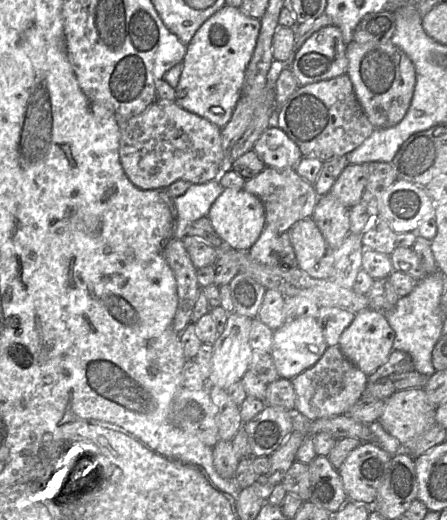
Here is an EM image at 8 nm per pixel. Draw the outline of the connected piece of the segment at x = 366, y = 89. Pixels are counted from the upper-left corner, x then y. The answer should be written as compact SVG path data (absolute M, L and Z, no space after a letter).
M352 40L346 48L347 74L356 97L375 129L390 128L405 117L416 86L416 71L411 59L391 42L357 43Z

